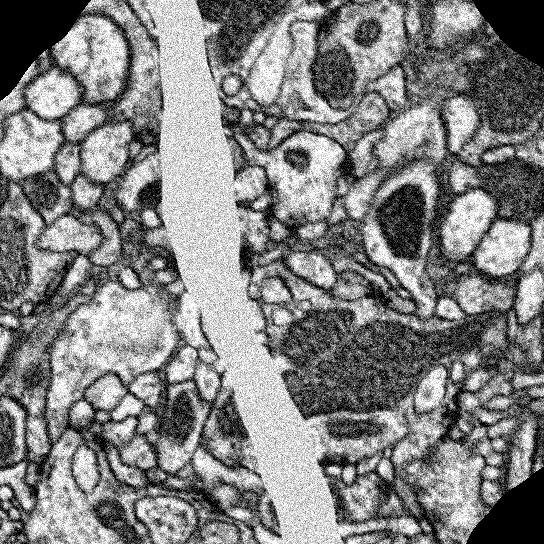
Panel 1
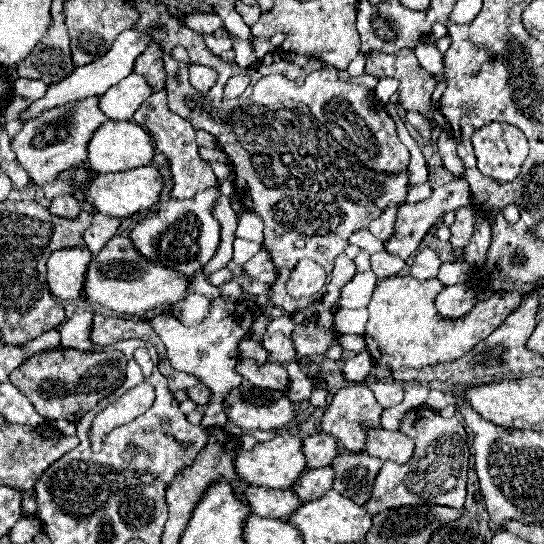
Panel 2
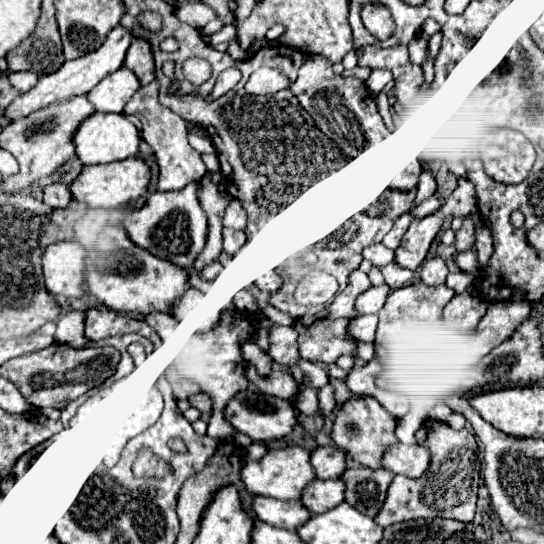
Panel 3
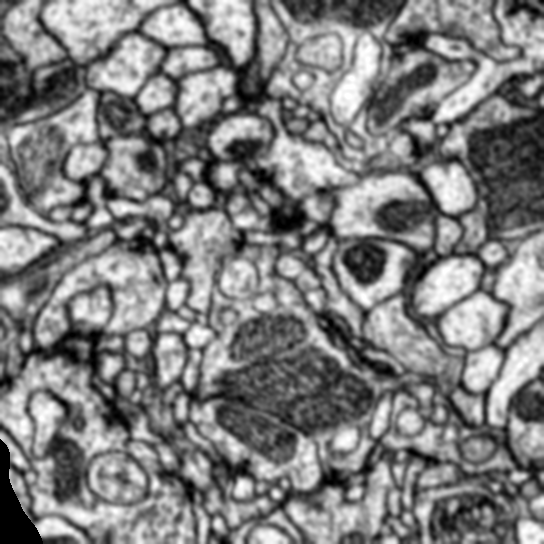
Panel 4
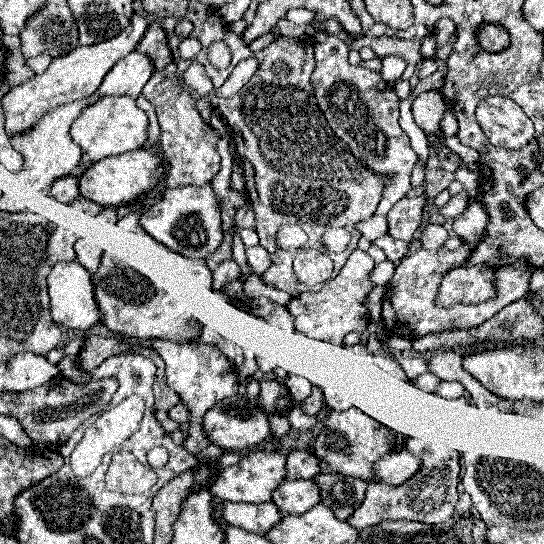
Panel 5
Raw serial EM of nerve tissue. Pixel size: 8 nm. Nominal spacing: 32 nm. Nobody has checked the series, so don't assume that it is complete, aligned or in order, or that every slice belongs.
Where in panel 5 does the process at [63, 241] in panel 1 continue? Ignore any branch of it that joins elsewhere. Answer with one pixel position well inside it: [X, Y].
[399, 465]

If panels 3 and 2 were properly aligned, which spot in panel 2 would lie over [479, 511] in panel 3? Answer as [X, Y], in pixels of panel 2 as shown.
[466, 499]

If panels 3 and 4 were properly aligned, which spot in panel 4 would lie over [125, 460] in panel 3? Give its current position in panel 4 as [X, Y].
[348, 47]

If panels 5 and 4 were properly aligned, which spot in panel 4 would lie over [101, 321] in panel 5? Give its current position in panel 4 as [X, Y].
[408, 177]

